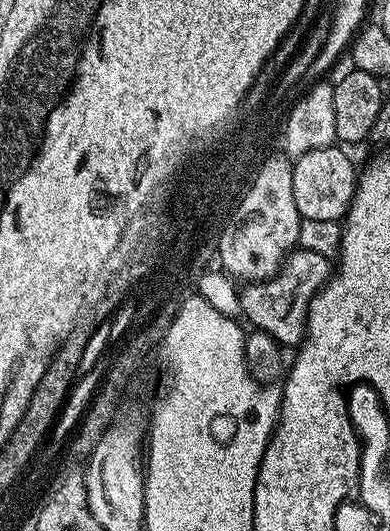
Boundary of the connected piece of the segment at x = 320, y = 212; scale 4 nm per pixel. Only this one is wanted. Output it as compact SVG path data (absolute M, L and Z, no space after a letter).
M336 144L307 151L292 162L291 187L295 191L295 207L303 219L331 219L341 221L349 212L353 192L357 189L358 170L353 161Z

